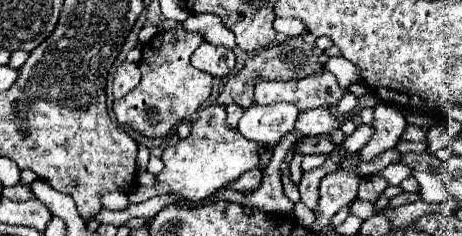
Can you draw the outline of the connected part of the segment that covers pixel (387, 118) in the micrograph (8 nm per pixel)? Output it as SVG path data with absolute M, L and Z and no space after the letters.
M378 103L374 107L374 123L376 133L364 145L358 153L362 161L370 161L376 155L380 155L386 149L394 148L399 141L401 134L407 126L402 109L392 103Z

